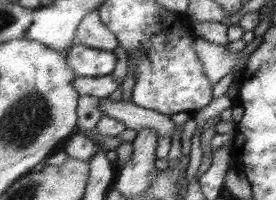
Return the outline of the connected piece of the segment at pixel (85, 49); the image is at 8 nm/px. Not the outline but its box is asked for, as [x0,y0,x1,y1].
[66,43,116,78]

